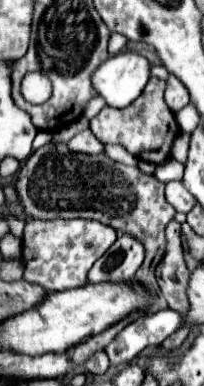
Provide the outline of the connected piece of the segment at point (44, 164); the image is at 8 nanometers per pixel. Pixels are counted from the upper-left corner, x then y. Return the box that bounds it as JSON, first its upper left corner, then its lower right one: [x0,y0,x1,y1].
[16,143,176,287]

